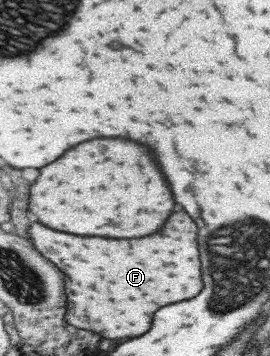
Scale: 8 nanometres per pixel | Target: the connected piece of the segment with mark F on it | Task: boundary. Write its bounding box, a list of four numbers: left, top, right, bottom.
[28,212,205,340]

